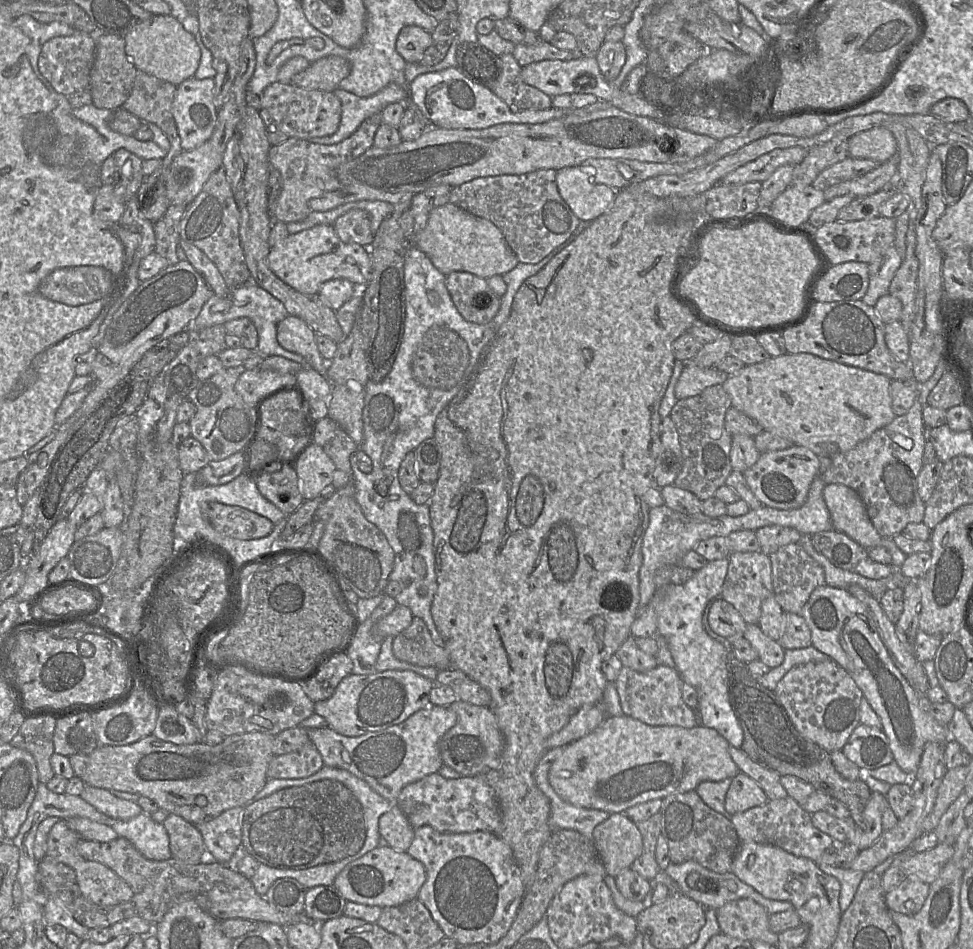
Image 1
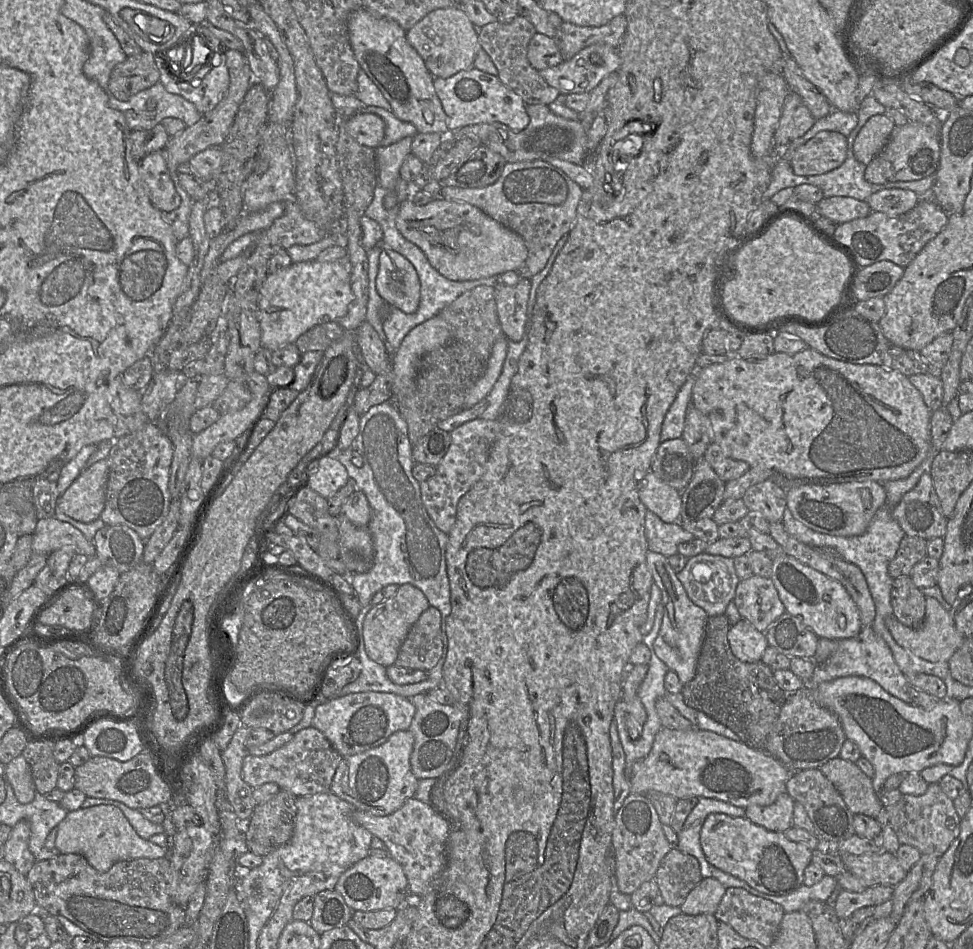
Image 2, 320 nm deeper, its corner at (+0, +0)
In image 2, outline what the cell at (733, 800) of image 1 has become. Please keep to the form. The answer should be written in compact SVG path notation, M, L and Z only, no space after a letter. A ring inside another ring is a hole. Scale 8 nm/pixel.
M784 792L771 805L746 807L745 818L772 832L785 832L793 827L794 803L795 800Z

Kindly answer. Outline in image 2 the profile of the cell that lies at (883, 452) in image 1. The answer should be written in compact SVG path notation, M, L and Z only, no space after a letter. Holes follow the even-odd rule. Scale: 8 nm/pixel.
M924 473L916 486L903 495L892 510L892 517L907 536L944 538L948 518L942 513L930 473Z

